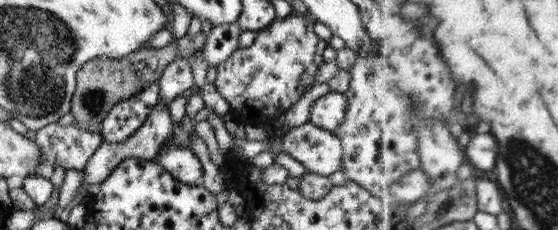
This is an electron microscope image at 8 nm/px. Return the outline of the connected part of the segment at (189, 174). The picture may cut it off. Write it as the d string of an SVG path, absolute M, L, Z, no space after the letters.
M163 144L154 161L163 166L181 184L189 186L201 184L203 166L190 148Z

